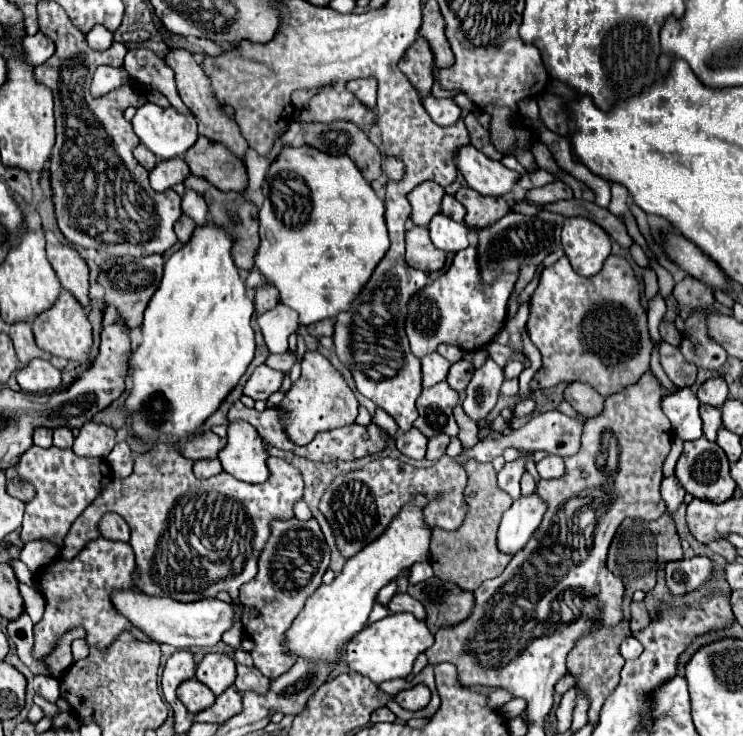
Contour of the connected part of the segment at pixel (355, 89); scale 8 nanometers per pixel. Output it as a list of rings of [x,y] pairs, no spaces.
[[[368,78],[368,80],[352,80],[346,84],[346,88],[366,106],[366,108],[374,108],[376,106],[376,80]]]

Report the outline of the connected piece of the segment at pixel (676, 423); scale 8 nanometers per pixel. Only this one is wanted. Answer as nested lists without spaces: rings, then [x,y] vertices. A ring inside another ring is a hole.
[[[680,388],[678,392],[662,398],[662,410],[672,422],[674,434],[682,442],[690,442],[702,436],[702,420],[698,414],[698,398],[690,388]]]

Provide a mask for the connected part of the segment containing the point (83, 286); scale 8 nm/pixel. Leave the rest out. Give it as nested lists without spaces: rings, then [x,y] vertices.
[[[62,244],[62,246],[46,246],[48,260],[62,284],[64,290],[68,290],[86,310],[90,308],[90,298],[88,298],[88,266],[80,258],[80,254]]]

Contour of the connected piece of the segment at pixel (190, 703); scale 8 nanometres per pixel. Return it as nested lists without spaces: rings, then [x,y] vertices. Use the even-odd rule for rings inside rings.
[[[196,678],[180,684],[176,694],[178,694],[178,700],[188,708],[190,714],[202,712],[216,700],[216,696],[212,692],[208,692],[208,688],[204,684],[200,684]]]

